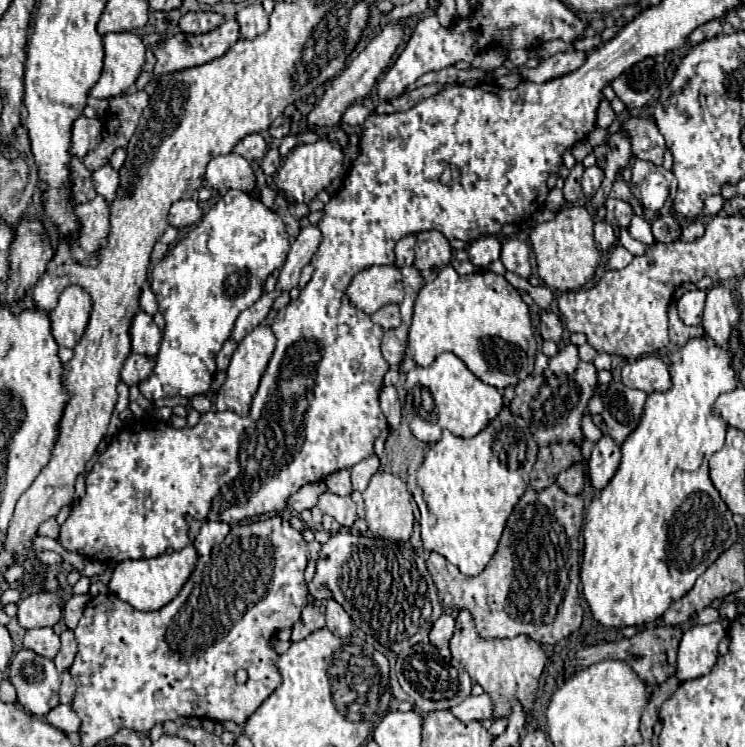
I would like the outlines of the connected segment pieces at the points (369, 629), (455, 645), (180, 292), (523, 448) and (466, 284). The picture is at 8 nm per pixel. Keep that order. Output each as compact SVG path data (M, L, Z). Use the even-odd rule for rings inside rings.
M339 530L321 546L309 594L321 602L333 598L351 616L353 624L395 654L419 644L443 614L437 586L409 542L367 538Z
M461 610L457 616L455 634L451 638L451 654L469 672L471 680L481 684L483 690L491 696L495 704L495 712L493 712L495 718L511 714L513 698L519 698L525 712L531 710L533 694L547 660L539 642L531 640L529 636L515 636L511 640L483 640L477 636L473 628L473 616L467 610ZM541 656L543 656L543 666L541 666Z
M229 190L205 216L203 220L169 252L155 268L151 290L159 302L159 312L165 318L165 330L159 354L155 358L153 374L139 384L141 394L147 400L175 398L175 396L197 396L209 390L209 384L217 372L215 356L221 350L223 342L233 332L237 316L255 304L263 294L263 282L267 276L281 268L287 260L289 242L283 220L265 208L257 198L241 192Z
M507 406L483 432L471 440L461 440L451 432L443 432L441 440L429 446L425 462L417 472L417 496L413 496L421 510L419 524L425 550L445 556L465 576L481 574L497 550L509 514L527 490L527 474L535 464L537 450L539 446L533 440L525 420L511 414Z
M449 264L437 274L433 282L427 282L419 290L419 296L415 300L413 324L409 328L407 350L417 366L429 366L441 352L453 352L467 364L467 368L479 380L483 380L489 386L495 386L497 390L503 390L505 386L515 386L517 382L525 380L533 372L537 344L535 344L527 304L521 300L519 292L501 274L487 270L487 272L461 276Z

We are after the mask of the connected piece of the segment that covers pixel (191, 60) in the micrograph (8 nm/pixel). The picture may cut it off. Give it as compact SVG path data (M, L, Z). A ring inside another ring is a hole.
M225 20L219 28L215 28L211 32L205 32L205 34L197 34L197 36L177 30L173 36L159 42L157 48L153 50L153 54L157 58L155 68L153 68L153 86L159 84L159 78L163 74L171 74L171 72L179 72L179 70L185 70L185 68L201 66L201 64L207 64L207 62L211 62L215 58L221 58L237 40L239 40L239 24L237 24L237 20Z

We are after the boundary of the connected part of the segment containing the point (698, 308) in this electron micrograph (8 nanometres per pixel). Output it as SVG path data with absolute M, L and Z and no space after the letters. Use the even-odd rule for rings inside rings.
M689 290L677 300L677 310L679 318L687 326L699 326L701 316L703 316L703 306L705 306L705 292L703 290Z

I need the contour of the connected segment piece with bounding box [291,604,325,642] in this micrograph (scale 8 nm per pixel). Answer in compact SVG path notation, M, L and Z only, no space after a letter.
M307 604L301 612L301 618L299 622L293 626L293 634L291 634L291 640L295 636L295 642L307 638L309 634L313 634L315 630L321 630L325 626L325 616L319 612L319 608L315 604Z

